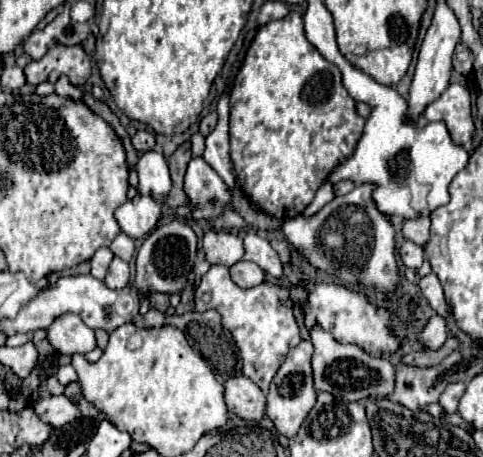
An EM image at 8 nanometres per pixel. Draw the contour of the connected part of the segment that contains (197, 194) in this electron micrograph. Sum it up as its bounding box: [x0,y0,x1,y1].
[185,157,231,219]

